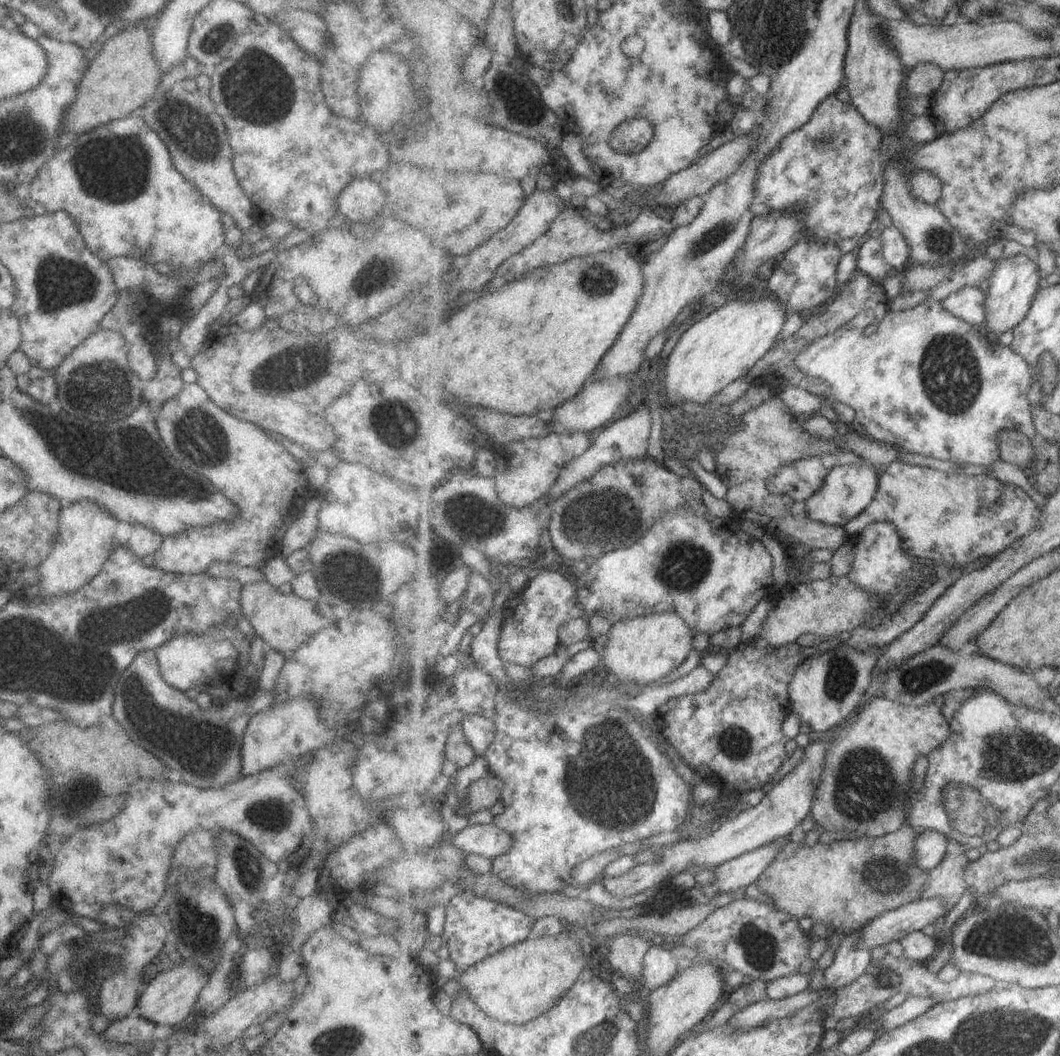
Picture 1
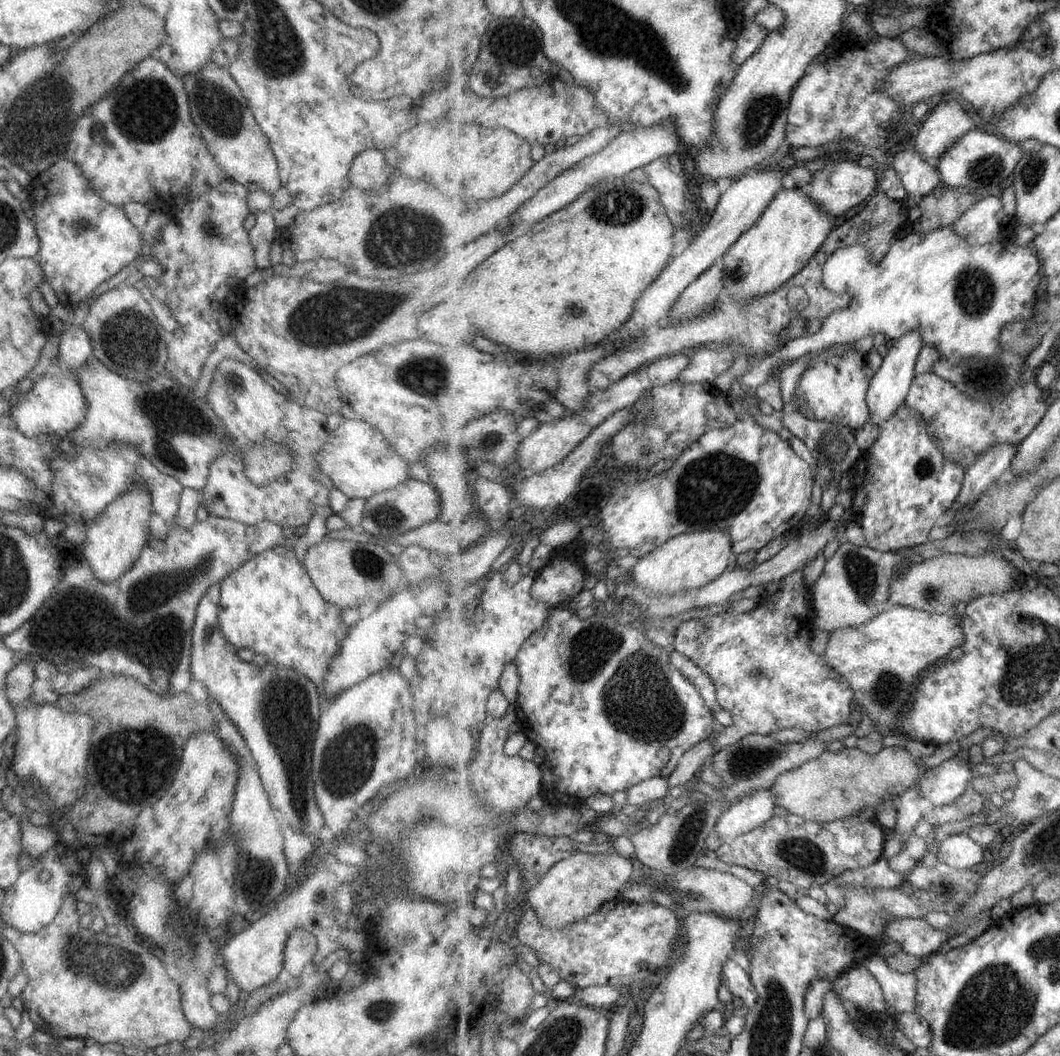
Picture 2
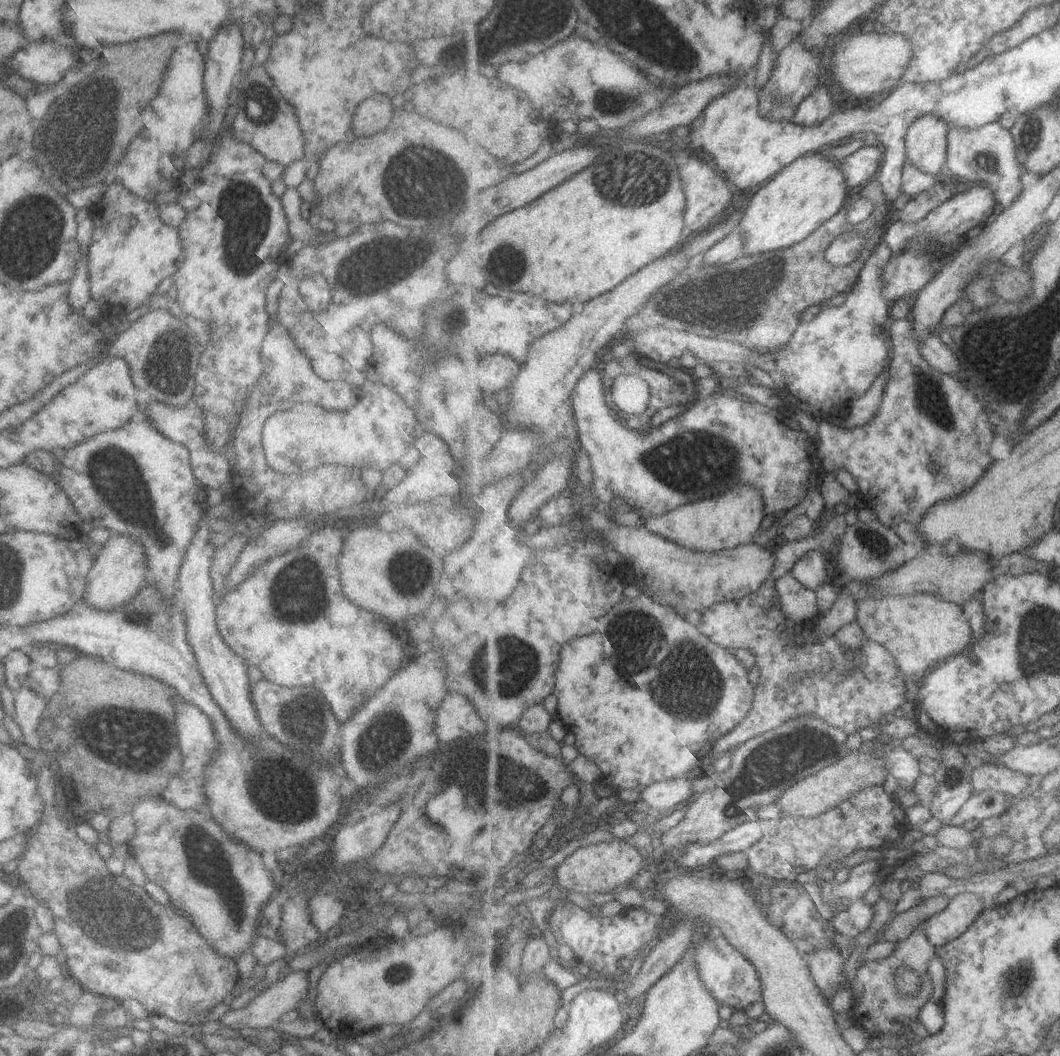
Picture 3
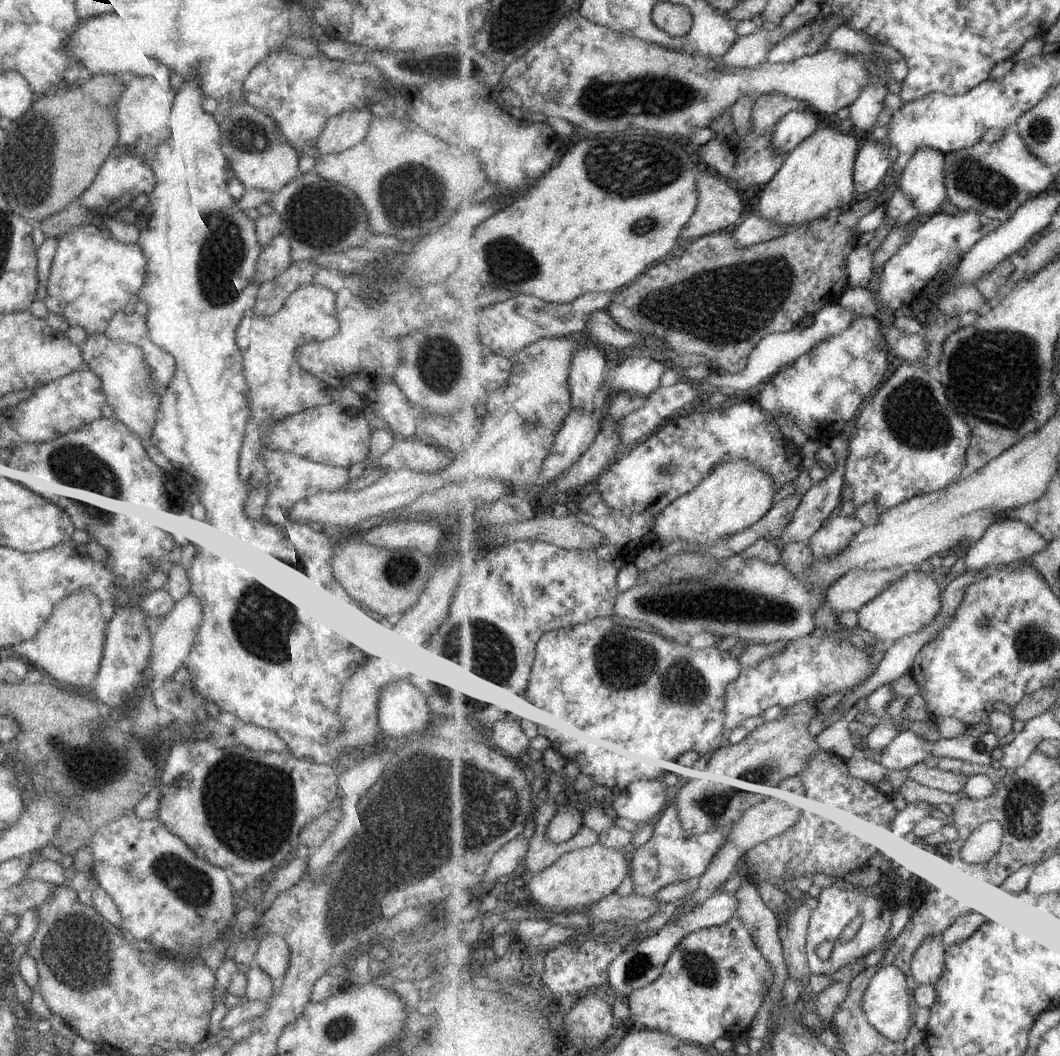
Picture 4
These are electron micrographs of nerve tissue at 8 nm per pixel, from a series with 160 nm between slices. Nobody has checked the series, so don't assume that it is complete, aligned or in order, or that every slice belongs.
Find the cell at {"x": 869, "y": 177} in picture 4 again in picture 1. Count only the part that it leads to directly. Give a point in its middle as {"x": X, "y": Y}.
{"x": 807, "y": 277}

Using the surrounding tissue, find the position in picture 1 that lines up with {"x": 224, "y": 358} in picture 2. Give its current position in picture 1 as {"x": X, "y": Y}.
{"x": 199, "y": 410}

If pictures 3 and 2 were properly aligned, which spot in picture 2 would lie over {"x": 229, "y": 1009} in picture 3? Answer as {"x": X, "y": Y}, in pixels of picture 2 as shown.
{"x": 193, "y": 1050}

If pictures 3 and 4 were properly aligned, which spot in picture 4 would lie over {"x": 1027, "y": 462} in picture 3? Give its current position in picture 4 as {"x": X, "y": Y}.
{"x": 1020, "y": 466}

